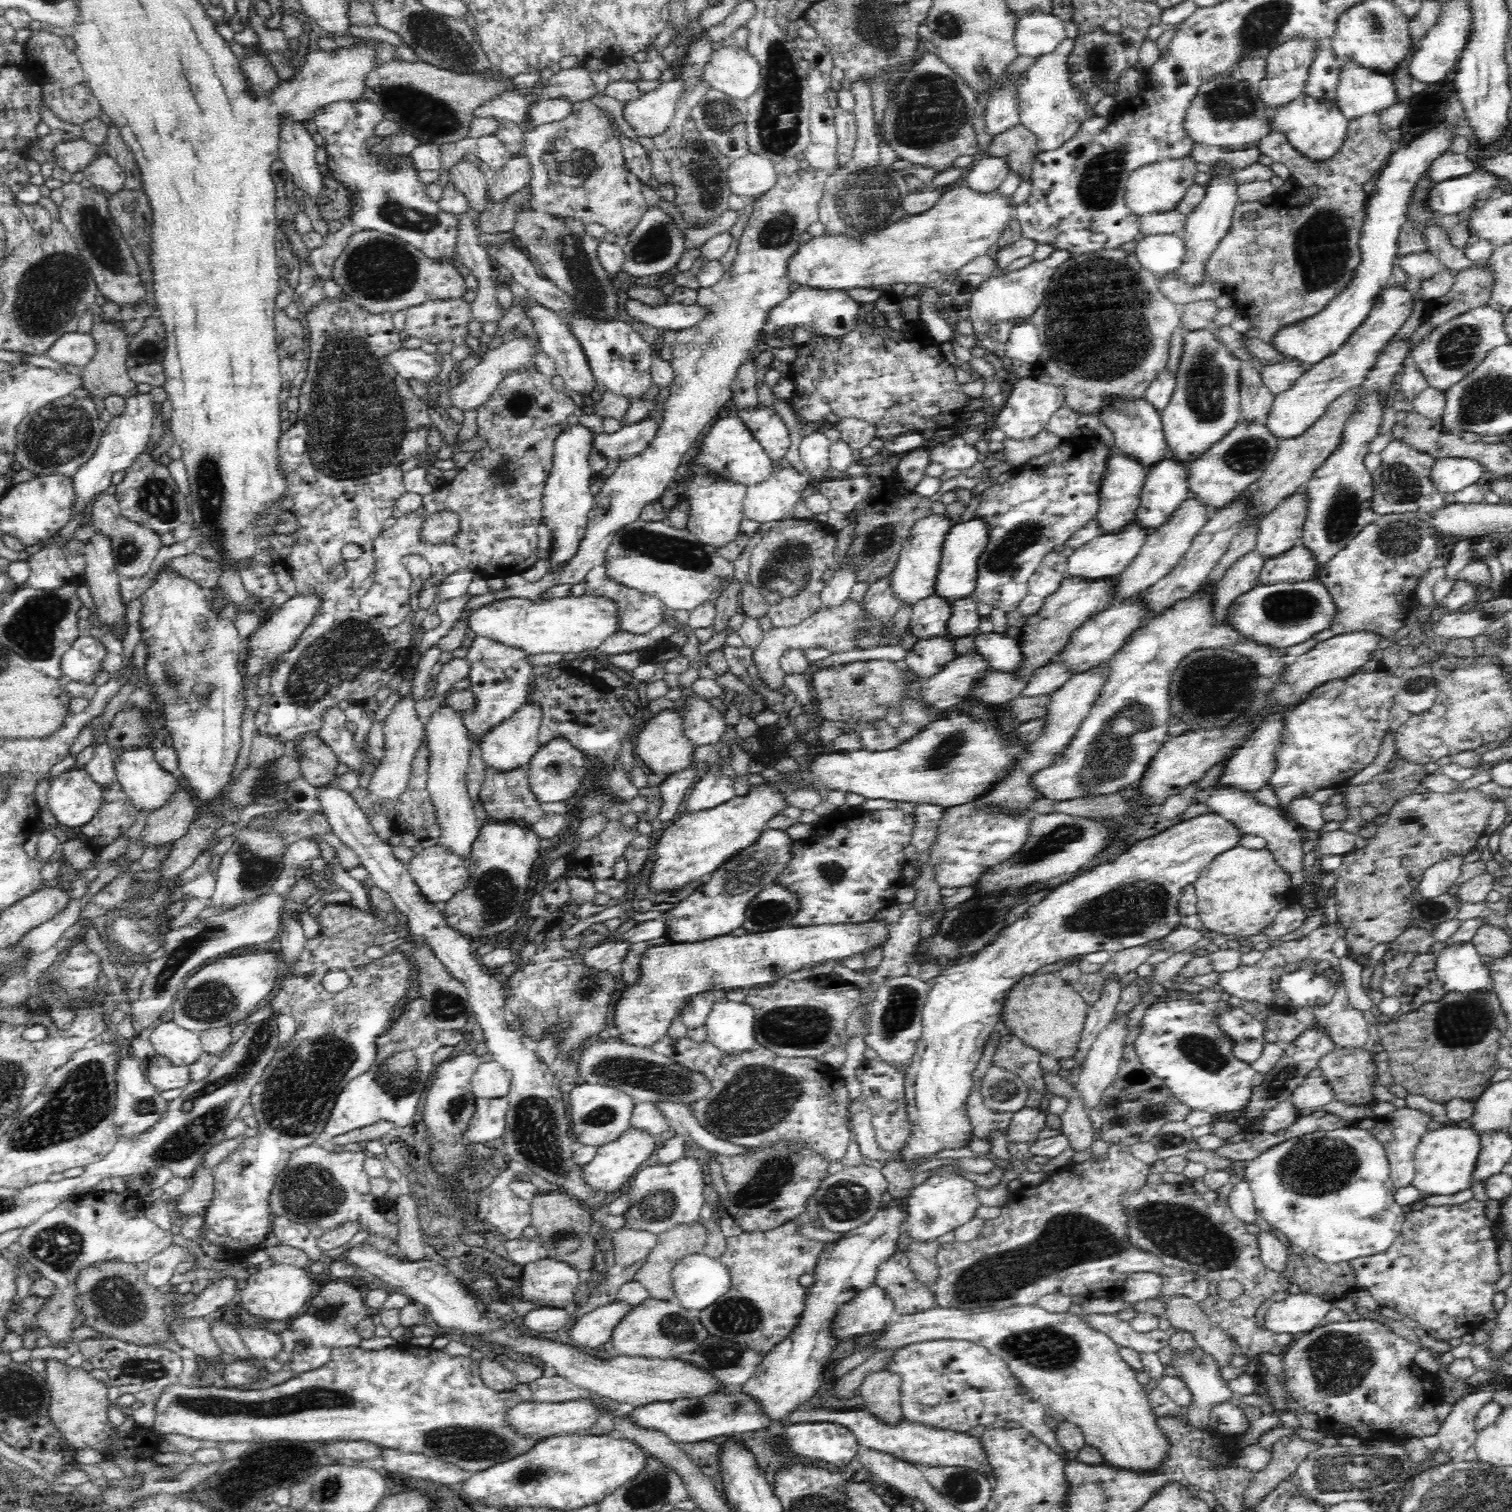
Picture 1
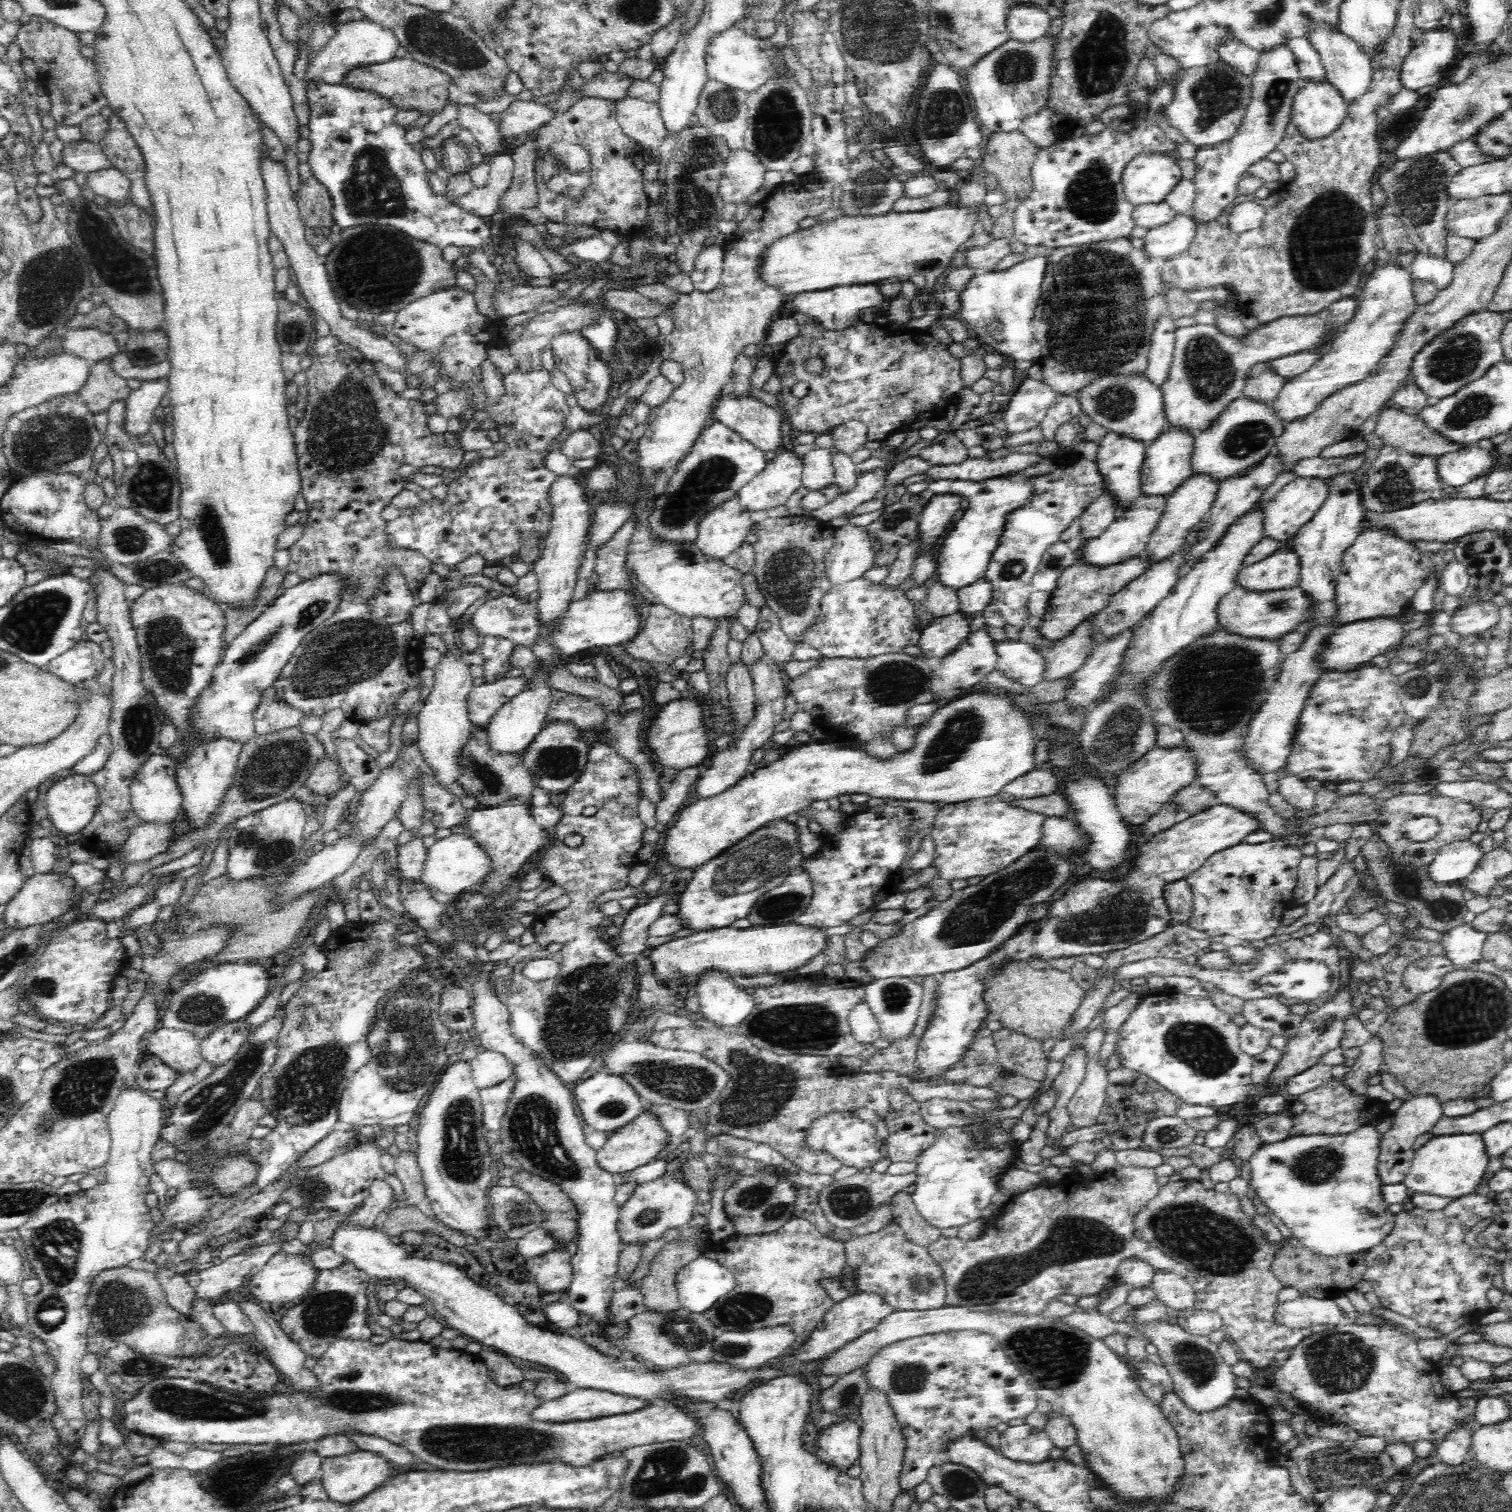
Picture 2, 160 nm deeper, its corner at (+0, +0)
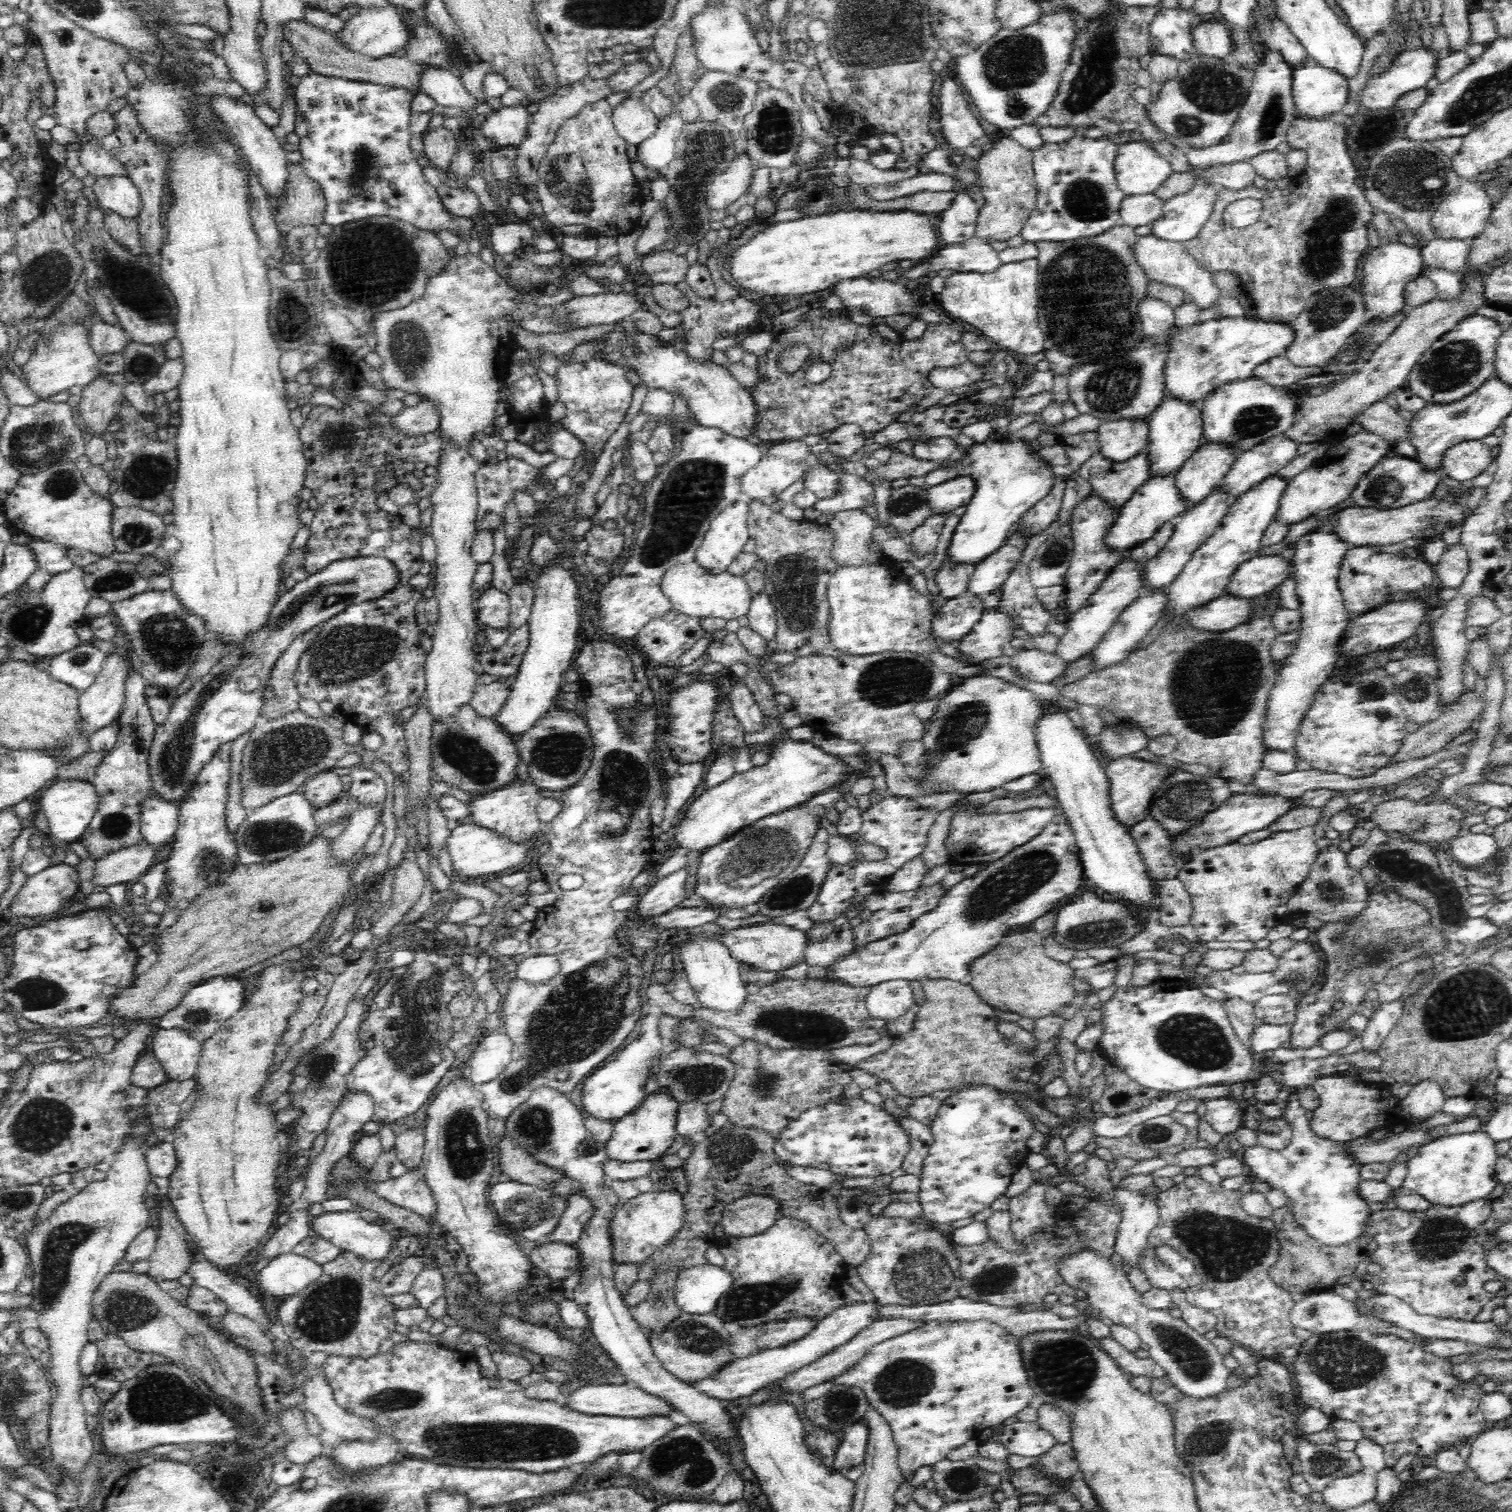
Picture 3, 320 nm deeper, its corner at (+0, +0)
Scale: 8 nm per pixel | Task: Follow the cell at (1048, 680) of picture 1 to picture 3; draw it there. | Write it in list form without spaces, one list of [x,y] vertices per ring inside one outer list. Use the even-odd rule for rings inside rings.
[[[1127,561],[1113,568],[1113,572],[1103,583],[1101,590],[1098,590],[1098,593],[1089,599],[1089,606],[1070,618],[1068,630],[1064,636],[1060,636],[1055,652],[1060,662],[1063,662],[1066,667],[1082,660],[1086,654],[1091,654],[1092,650],[1102,641],[1106,632],[1116,623],[1120,614],[1140,598],[1140,584],[1142,584],[1144,567],[1144,564],[1136,567],[1136,564]]]

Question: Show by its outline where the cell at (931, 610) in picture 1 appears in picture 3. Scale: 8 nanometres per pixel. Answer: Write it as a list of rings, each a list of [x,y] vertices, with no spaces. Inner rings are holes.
[[[942,563],[935,574],[936,584],[940,589],[940,594],[936,599],[944,598],[950,601],[965,594],[968,580],[974,573],[974,569],[962,564]]]

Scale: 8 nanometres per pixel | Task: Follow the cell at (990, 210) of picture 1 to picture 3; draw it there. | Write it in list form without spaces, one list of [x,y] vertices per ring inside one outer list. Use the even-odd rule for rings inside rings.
[[[844,211],[814,217],[780,222],[755,234],[747,243],[736,248],[732,254],[731,276],[740,288],[762,295],[784,296],[788,299],[826,290],[844,280],[877,275],[884,266],[908,260],[913,264],[928,262],[944,246],[941,224],[930,214],[904,212]]]

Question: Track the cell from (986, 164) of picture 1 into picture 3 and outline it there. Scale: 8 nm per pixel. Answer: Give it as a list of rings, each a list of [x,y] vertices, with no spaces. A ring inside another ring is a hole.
[[[958,186],[952,202],[940,214],[943,244],[953,245],[975,237],[975,227],[980,210],[976,200],[972,198],[972,192]]]

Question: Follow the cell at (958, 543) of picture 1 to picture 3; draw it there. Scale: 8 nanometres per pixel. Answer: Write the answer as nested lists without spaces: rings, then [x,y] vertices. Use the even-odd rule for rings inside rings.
[[[1008,437],[994,441],[986,440],[982,444],[973,443],[965,452],[958,454],[956,468],[940,468],[924,476],[929,488],[940,486],[948,480],[956,480],[958,476],[969,476],[975,486],[973,497],[960,517],[950,546],[944,553],[948,556],[948,563],[978,567],[990,554],[994,554],[1000,546],[1008,542],[1019,518],[1040,502],[1051,489],[1054,473],[1050,466],[1038,460],[1031,452],[1031,448],[1036,446],[1036,440],[1012,441]]]

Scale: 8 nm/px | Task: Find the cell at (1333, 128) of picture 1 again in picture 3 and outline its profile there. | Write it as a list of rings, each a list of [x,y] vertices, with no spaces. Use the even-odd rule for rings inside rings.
[[[1306,58],[1304,66],[1294,67],[1293,100],[1300,116],[1310,121],[1342,113],[1349,100],[1349,82],[1333,70],[1322,68],[1313,58]]]

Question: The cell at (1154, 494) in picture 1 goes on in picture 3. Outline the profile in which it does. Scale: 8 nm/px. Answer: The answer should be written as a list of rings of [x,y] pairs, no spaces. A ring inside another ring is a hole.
[[[1165,392],[1162,404],[1159,408],[1156,408],[1156,412],[1152,414],[1152,418],[1147,423],[1149,426],[1149,441],[1147,444],[1149,476],[1157,476],[1158,478],[1175,476],[1180,472],[1181,465],[1203,444],[1201,438],[1203,433],[1201,408],[1173,400]]]

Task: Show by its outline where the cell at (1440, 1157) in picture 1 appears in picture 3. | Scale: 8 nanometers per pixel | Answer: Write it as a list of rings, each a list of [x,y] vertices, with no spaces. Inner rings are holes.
[[[1486,1132],[1444,1136],[1419,1147],[1416,1155],[1407,1162],[1407,1176],[1404,1178],[1402,1187],[1426,1198],[1434,1205],[1458,1206],[1470,1200],[1478,1200],[1478,1198],[1488,1199],[1498,1184],[1495,1178],[1497,1158],[1496,1142]]]

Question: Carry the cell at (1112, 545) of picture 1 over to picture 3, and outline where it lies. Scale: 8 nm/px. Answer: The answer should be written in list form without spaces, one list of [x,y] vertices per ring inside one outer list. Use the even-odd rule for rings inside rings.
[[[1149,476],[1115,516],[1112,526],[1104,535],[1104,544],[1109,552],[1126,552],[1126,550],[1136,548],[1142,545],[1142,542],[1150,540],[1160,526],[1170,522],[1184,510],[1185,502],[1181,500],[1180,493],[1177,492],[1174,476],[1168,476],[1168,478]]]

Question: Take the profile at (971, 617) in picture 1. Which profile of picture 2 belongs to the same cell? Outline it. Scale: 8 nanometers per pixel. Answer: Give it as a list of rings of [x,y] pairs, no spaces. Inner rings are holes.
[[[981,577],[973,583],[973,586],[956,591],[956,595],[960,603],[958,613],[964,615],[968,621],[972,621],[979,613],[983,613],[992,601],[992,585],[988,585]]]

